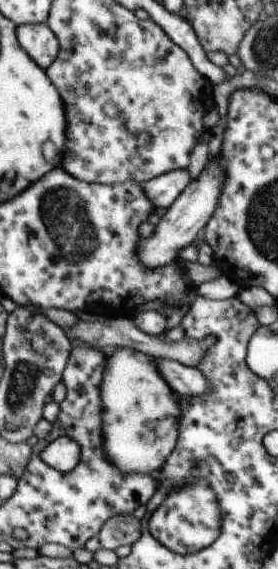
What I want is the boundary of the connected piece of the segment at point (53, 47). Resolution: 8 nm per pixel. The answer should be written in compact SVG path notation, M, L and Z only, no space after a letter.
M27 23L16 26L17 40L22 49L43 70L48 69L58 57L60 49L56 34L48 27L47 23Z

